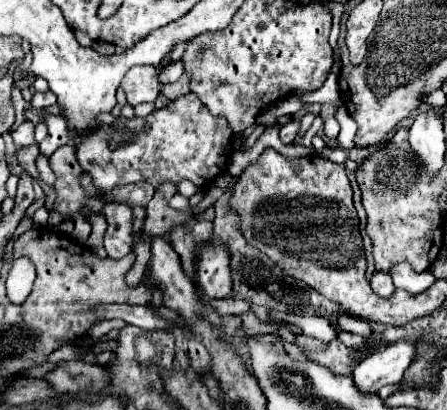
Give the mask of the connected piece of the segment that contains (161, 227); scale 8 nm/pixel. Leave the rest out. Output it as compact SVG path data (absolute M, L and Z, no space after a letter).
M170 183L160 185L154 199L146 207L148 215L146 215L146 223L142 229L142 237L136 237L136 243L134 243L134 251L138 251L138 257L136 257L136 263L126 277L126 281L130 285L136 285L146 271L152 239L168 235L173 225L182 224L191 218L188 213L172 209L168 205L168 201L174 193L176 193L176 185L170 185Z

